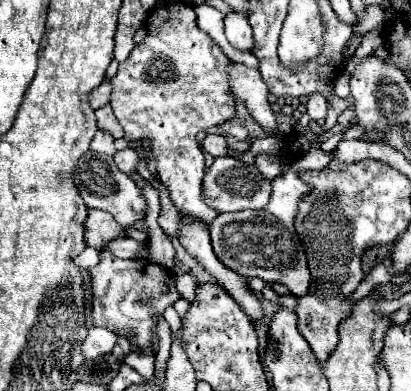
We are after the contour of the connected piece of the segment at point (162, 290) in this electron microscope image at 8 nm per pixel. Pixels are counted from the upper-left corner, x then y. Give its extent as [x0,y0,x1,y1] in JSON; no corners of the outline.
[90,250,180,348]

